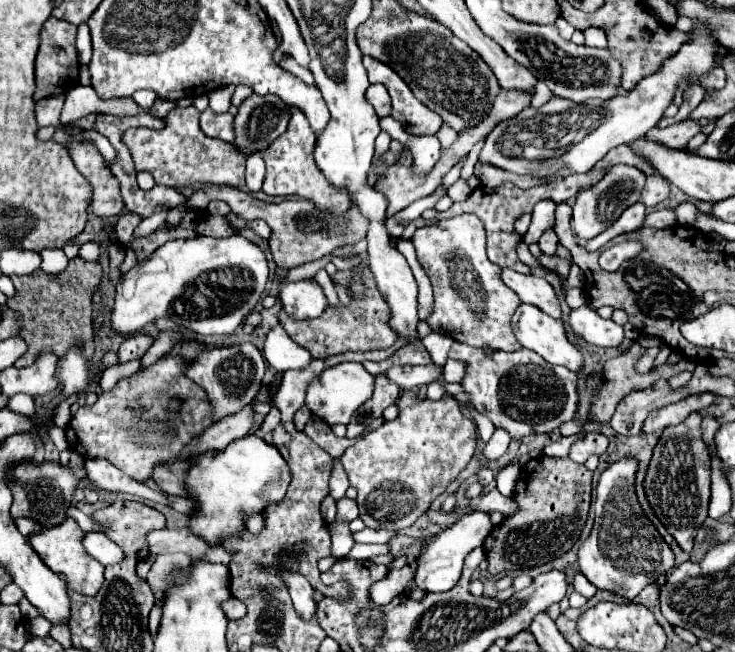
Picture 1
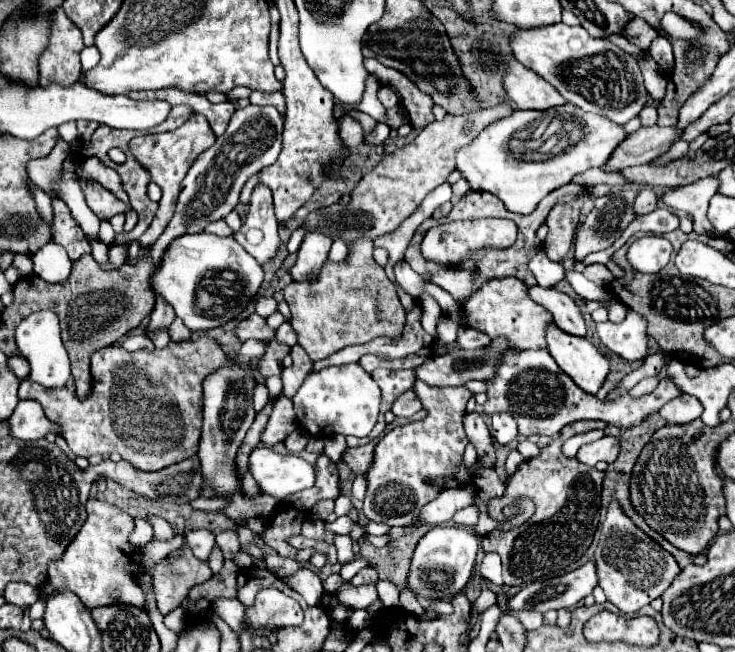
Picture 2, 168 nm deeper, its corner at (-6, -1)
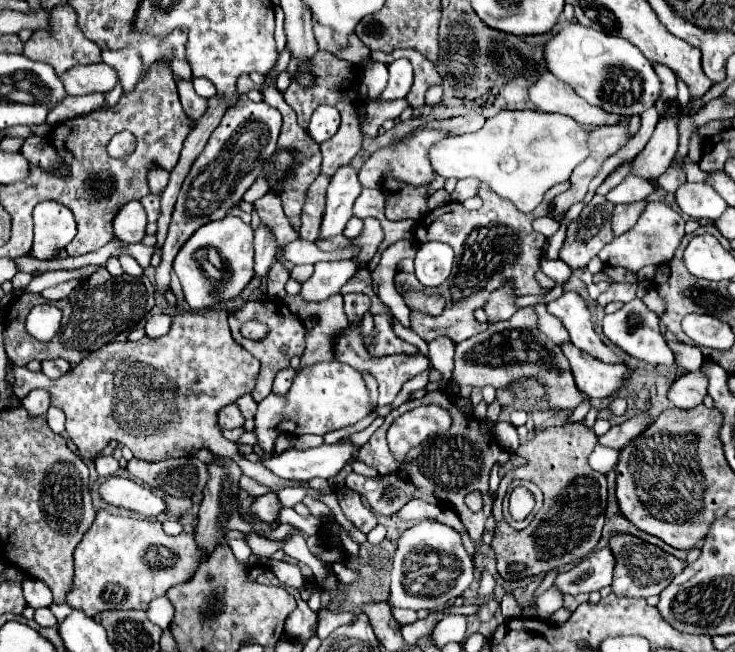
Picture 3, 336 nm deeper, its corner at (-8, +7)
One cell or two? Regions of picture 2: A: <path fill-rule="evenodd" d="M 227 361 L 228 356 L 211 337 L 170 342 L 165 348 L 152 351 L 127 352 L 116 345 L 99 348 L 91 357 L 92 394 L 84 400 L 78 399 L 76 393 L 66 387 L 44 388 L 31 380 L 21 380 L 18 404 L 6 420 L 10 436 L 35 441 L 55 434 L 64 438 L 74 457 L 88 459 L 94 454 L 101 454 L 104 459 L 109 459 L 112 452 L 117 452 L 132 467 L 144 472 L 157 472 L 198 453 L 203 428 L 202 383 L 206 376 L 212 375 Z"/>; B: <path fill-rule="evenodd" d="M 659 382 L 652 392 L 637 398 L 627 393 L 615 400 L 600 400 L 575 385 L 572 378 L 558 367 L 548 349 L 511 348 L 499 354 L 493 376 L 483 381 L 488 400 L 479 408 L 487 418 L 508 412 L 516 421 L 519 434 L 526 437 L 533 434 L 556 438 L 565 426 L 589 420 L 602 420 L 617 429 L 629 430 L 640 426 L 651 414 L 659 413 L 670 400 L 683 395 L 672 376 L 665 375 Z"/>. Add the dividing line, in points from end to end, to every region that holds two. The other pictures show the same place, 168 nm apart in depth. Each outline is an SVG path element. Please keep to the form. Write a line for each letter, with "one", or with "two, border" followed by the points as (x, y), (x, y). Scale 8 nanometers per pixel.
A: two, border (19, 399), (35, 399), (40, 404), (45, 415), (60, 427), (62, 435)
B: one

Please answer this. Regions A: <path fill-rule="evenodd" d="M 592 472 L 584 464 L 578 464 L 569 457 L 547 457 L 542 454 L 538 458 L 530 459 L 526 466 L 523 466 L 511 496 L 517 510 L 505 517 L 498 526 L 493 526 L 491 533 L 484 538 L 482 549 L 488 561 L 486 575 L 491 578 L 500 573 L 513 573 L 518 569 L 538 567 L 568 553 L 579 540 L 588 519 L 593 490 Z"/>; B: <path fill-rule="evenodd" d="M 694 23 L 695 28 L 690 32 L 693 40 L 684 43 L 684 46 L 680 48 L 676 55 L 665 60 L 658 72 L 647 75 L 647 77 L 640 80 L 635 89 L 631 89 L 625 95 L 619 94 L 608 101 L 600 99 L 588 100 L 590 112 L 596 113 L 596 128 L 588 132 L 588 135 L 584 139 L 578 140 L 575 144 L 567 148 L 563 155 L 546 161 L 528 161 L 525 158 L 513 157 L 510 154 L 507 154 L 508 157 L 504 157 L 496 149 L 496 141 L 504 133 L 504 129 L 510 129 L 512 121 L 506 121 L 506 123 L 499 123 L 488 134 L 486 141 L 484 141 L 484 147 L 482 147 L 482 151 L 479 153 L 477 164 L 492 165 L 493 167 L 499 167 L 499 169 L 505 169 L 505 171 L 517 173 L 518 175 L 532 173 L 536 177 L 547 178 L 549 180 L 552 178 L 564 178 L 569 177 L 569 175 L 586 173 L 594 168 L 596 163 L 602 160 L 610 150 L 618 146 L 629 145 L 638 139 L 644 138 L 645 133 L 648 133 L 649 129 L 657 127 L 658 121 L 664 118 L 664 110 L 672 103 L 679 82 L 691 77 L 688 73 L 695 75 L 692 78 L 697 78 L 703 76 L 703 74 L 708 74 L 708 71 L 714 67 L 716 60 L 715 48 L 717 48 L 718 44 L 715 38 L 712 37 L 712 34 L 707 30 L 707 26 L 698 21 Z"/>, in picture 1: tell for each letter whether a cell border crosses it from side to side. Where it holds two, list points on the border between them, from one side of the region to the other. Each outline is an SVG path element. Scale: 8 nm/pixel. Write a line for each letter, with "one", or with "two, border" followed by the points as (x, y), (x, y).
A: one
B: one

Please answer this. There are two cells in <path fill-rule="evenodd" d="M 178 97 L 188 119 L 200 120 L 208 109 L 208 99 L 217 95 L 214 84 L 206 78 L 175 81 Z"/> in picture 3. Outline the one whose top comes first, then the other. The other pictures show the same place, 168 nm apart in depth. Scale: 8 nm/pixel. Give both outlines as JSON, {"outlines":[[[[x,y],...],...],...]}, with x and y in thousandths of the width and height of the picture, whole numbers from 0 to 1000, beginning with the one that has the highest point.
{"outlines":[[[[263,120],[261,126],[264,140],[269,143],[271,147],[275,147],[275,150],[284,152],[295,146],[294,135],[286,123],[280,120]]],[[[261,121],[238,124],[238,132],[242,137],[248,167],[256,176],[256,183],[265,187],[272,184],[283,167],[283,152],[275,150],[264,140]]]]}

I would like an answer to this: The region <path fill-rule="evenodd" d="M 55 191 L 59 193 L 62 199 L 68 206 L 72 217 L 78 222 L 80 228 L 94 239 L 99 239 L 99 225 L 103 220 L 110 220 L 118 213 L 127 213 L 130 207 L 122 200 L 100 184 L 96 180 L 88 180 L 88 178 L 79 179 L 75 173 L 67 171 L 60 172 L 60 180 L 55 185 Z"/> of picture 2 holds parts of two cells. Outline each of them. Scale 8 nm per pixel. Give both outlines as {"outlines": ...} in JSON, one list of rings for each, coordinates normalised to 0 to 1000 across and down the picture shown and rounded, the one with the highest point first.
{"outlines":[[[[91,262],[82,264],[82,276],[75,284],[75,293],[80,296],[82,305],[93,316],[98,333],[106,340],[116,360],[135,367],[133,351],[137,337],[118,316],[105,268]]],[[[107,275],[107,282],[118,316],[137,339],[150,337],[161,327],[173,327],[177,317],[131,276]]]]}

